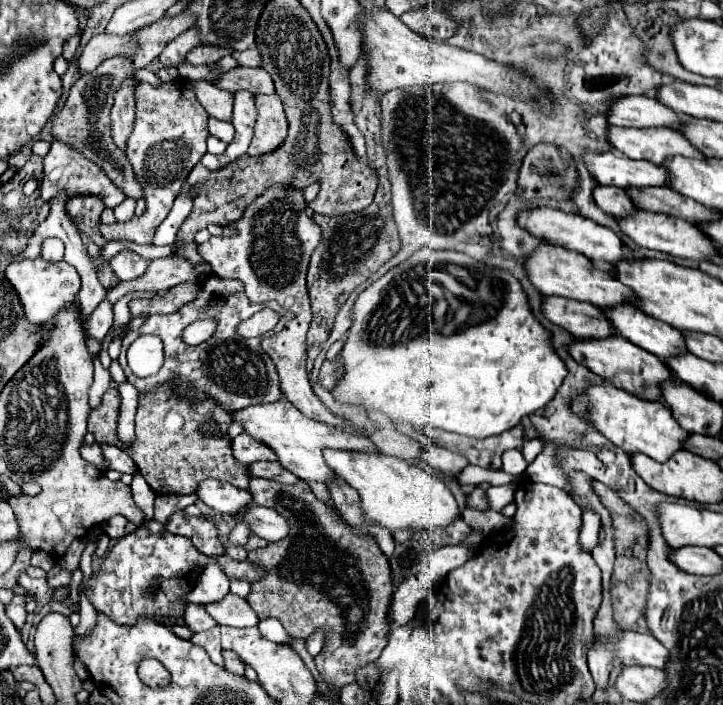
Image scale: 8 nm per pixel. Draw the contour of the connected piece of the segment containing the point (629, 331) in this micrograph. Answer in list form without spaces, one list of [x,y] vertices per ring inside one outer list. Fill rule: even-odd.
[[[612,307],[604,313],[624,339],[654,353],[662,361],[688,351],[678,329],[642,313],[638,307]]]

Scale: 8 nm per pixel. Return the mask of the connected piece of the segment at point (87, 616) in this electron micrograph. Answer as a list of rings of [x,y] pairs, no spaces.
[[[80,597],[80,623],[76,627],[76,635],[84,637],[94,627],[96,627],[96,611],[94,611],[94,607],[90,607],[90,603],[86,603],[86,599]]]

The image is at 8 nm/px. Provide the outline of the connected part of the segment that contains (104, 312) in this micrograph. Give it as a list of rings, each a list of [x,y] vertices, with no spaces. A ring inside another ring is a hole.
[[[106,299],[94,309],[94,313],[88,317],[88,333],[96,339],[104,339],[108,329],[114,323],[114,311],[112,303],[106,303]]]

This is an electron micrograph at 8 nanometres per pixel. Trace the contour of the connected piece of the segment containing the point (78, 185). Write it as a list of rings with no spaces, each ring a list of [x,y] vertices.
[[[52,143],[50,153],[44,157],[44,177],[40,181],[40,199],[44,203],[50,203],[58,193],[66,193],[68,199],[74,195],[94,195],[94,197],[100,197],[104,207],[110,207],[110,209],[114,209],[124,201],[122,191],[118,191],[118,187],[110,183],[110,179],[100,167],[82,159],[78,151],[70,151],[70,147],[62,147],[62,143]]]

